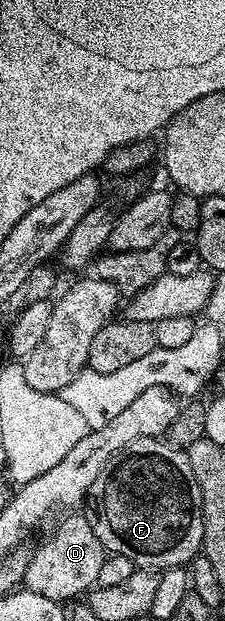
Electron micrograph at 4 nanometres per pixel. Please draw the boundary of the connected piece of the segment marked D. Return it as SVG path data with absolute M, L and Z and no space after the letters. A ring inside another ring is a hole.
M73 512L63 519L65 520L48 538L47 543L34 549L25 576L25 586L31 592L62 604L81 593L84 595L96 585L98 571L107 555L106 548L93 533L86 515Z

